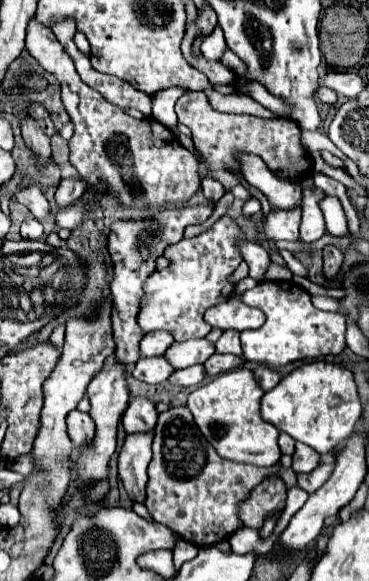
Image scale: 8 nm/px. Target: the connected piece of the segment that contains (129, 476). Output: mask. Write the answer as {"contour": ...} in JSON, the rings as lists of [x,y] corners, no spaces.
{"contour":[[[130,434],[126,436],[126,442],[122,446],[122,452],[118,456],[118,472],[122,478],[122,484],[132,498],[132,502],[144,504],[144,492],[146,492],[146,466],[152,458],[152,436],[154,434]]]}

